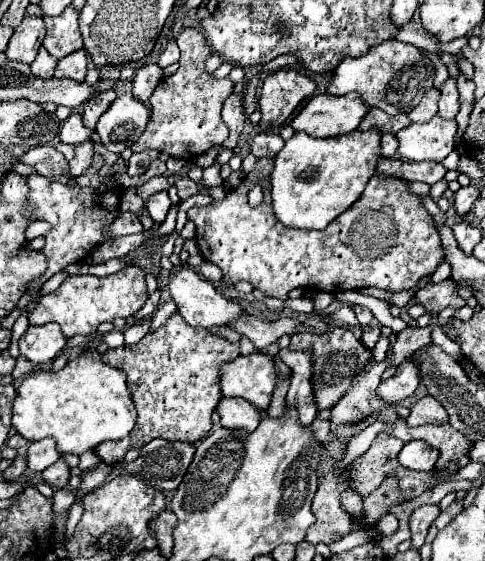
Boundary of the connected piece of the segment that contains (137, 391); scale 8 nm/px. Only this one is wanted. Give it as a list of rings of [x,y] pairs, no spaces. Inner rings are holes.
[[[177,312],[137,344],[125,344],[101,354],[103,362],[109,362],[127,374],[127,386],[137,408],[137,424],[123,440],[101,442],[101,446],[95,448],[95,454],[105,464],[117,464],[127,450],[143,448],[153,438],[183,440],[191,444],[205,438],[211,430],[211,414],[223,398],[219,388],[219,366],[237,356],[239,342],[233,344],[205,328],[193,328]]]

